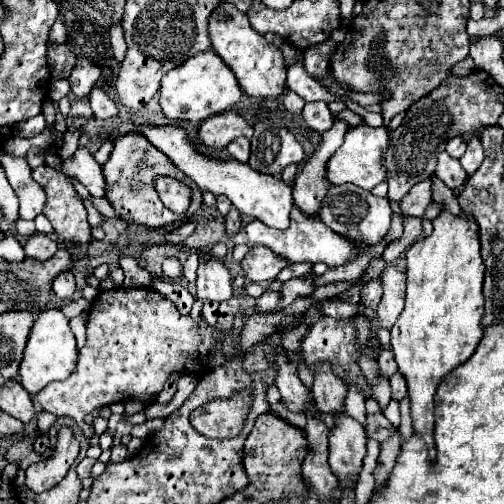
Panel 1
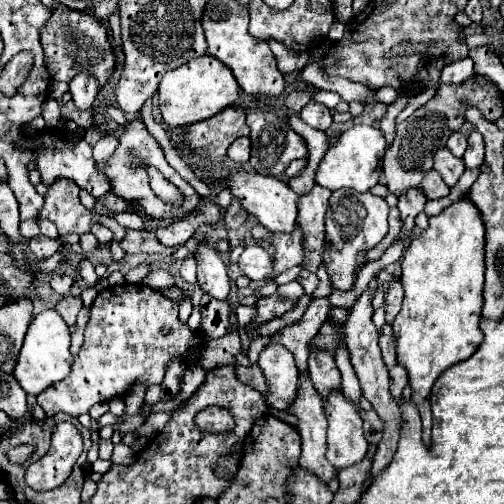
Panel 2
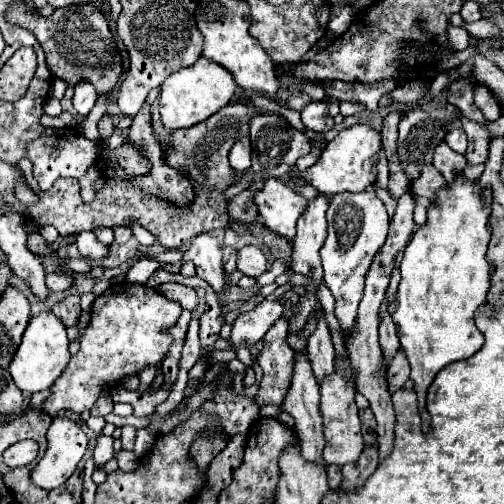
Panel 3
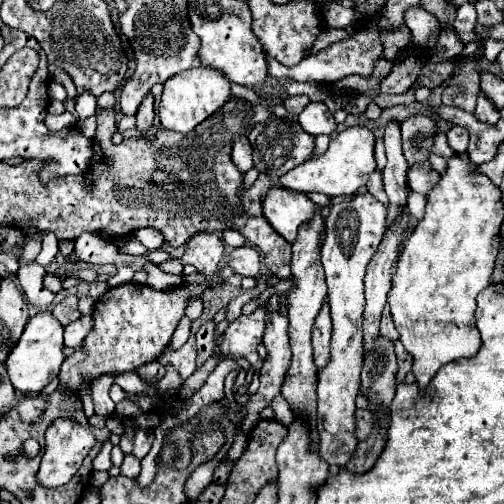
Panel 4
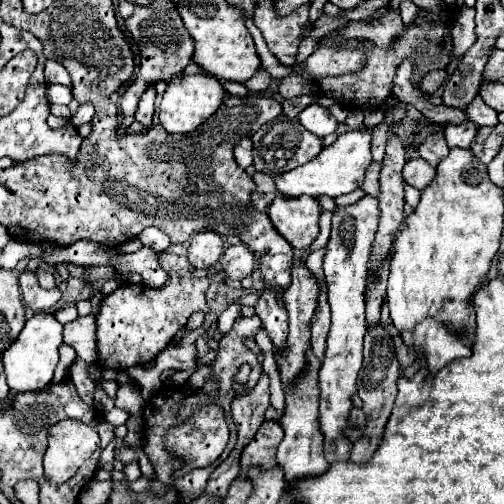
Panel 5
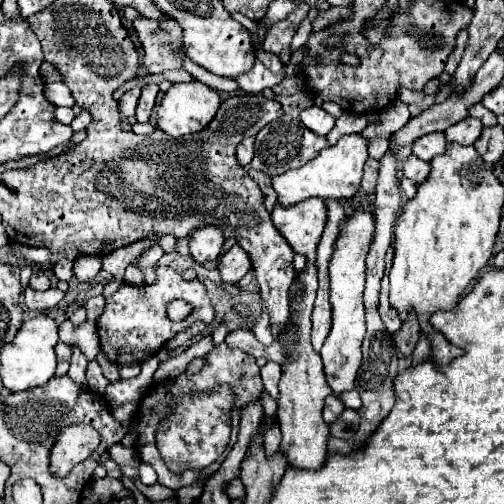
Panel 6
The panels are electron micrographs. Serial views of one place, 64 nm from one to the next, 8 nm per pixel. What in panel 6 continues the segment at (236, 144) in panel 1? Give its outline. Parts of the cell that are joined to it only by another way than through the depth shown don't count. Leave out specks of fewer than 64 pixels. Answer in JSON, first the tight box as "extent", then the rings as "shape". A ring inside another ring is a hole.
{"extent":[236,138,254,166],"shape":[[[244,138],[236,148],[236,158],[242,166],[248,166],[254,156],[254,138]]]}

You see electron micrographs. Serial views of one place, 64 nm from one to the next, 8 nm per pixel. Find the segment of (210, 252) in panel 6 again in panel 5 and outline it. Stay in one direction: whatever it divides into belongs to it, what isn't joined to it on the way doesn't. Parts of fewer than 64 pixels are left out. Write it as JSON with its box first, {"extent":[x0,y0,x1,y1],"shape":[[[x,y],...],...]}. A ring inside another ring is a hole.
{"extent":[188,232,224,268],"shape":[[[200,232],[192,236],[188,246],[188,260],[194,268],[214,268],[224,252],[224,242],[214,232]]]}

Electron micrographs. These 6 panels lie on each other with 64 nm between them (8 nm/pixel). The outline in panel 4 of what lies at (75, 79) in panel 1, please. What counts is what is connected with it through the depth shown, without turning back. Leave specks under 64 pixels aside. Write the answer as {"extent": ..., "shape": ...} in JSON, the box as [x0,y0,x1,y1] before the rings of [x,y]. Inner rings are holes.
{"extent":[76,90,96,120],"shape":[[[90,90],[82,92],[76,98],[76,112],[78,112],[80,120],[84,120],[84,118],[88,118],[88,116],[92,116],[96,112],[96,96]]]}

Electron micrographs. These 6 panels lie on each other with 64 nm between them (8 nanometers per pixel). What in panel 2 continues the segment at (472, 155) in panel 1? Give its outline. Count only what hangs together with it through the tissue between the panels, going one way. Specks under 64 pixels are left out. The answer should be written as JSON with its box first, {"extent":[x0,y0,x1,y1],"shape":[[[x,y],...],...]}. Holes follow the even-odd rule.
{"extent":[462,132,484,170],"shape":[[[472,132],[470,138],[468,138],[468,147],[462,156],[466,168],[474,170],[474,168],[480,168],[480,164],[484,162],[484,140],[480,136],[480,132]]]}

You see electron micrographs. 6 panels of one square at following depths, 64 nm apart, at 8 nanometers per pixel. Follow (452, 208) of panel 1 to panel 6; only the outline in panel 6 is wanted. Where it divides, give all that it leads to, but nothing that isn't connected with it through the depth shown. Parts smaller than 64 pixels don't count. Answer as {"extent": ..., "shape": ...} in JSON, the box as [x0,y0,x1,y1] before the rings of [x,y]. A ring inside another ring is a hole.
{"extent":[402,156,430,184],"shape":[[[410,156],[402,164],[402,176],[412,180],[414,184],[422,184],[428,178],[428,174],[430,174],[430,164],[420,160],[420,158],[416,158],[416,156]]]}

